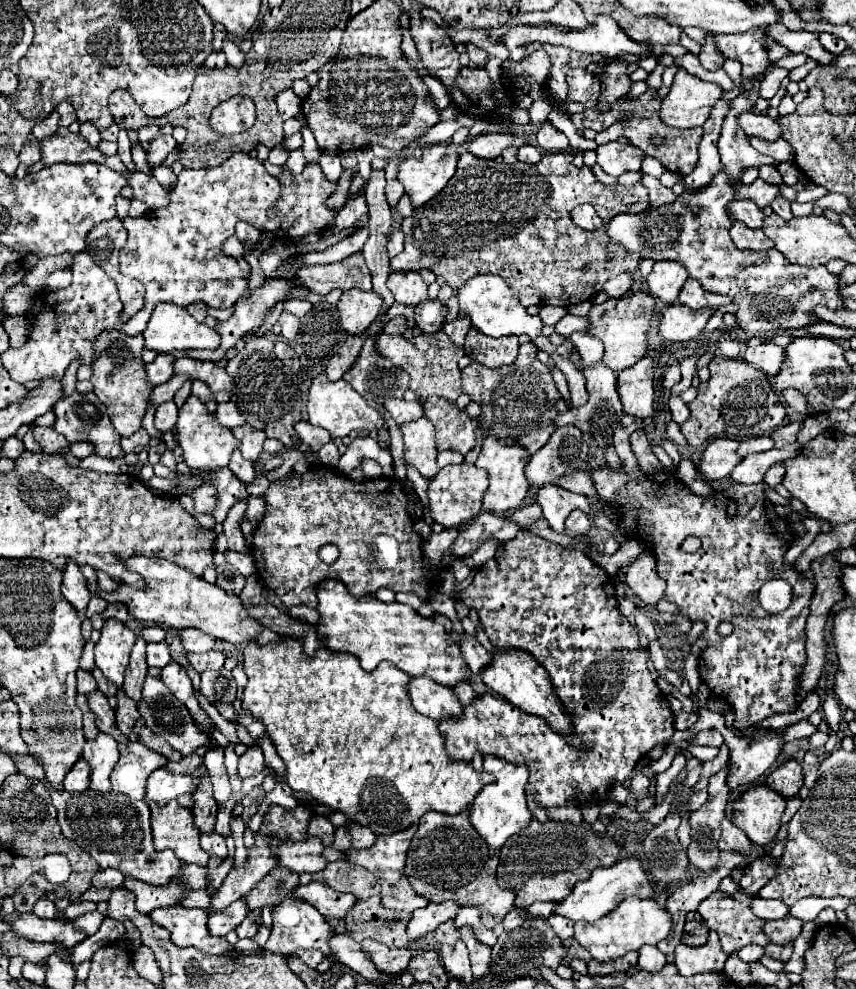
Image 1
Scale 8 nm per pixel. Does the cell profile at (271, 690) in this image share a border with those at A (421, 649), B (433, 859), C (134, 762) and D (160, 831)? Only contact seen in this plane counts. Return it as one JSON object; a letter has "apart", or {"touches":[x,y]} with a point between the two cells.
{"A":{"touches":[362,667]},"B":{"touches":[441,812]},"C":"apart","D":"apart"}

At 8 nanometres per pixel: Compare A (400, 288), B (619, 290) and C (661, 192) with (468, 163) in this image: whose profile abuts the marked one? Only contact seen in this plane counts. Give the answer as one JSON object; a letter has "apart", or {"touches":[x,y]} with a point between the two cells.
{"A":{"touches":[405,270]},"B":{"touches":[616,275]},"C":{"touches":[648,193]}}

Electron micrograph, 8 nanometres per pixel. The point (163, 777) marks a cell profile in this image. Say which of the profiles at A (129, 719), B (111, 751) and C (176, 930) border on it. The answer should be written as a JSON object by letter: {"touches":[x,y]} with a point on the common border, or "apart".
{"A":"apart","B":"apart","C":"apart"}

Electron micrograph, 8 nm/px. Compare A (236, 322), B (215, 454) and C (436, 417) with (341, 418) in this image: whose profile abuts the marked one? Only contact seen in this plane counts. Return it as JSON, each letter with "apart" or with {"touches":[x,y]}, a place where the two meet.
{"A":"apart","B":"apart","C":"apart"}

